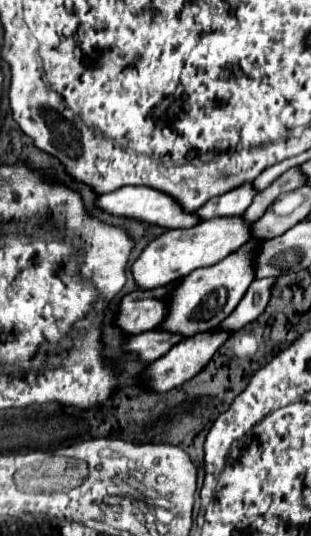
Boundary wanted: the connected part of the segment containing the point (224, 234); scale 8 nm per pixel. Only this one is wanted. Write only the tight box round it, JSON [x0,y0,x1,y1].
[131,216,251,290]

